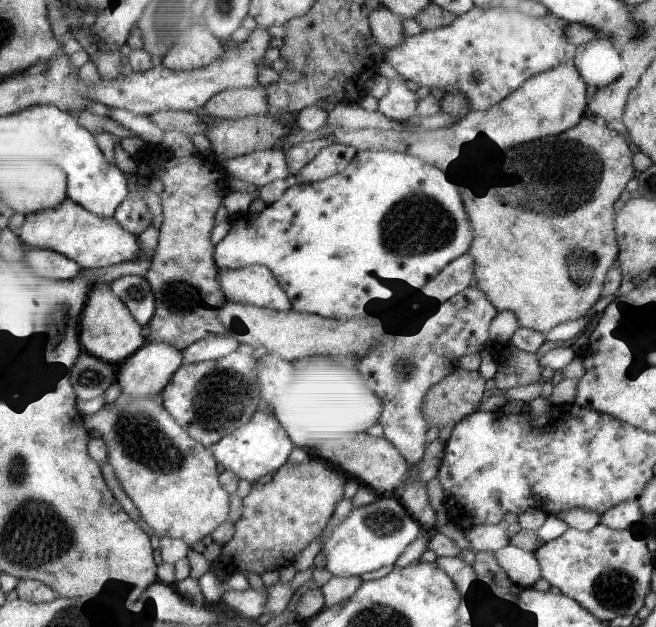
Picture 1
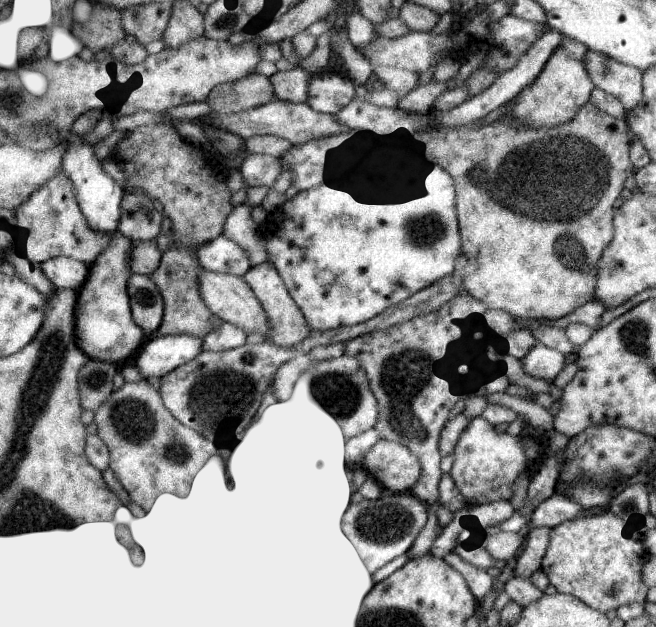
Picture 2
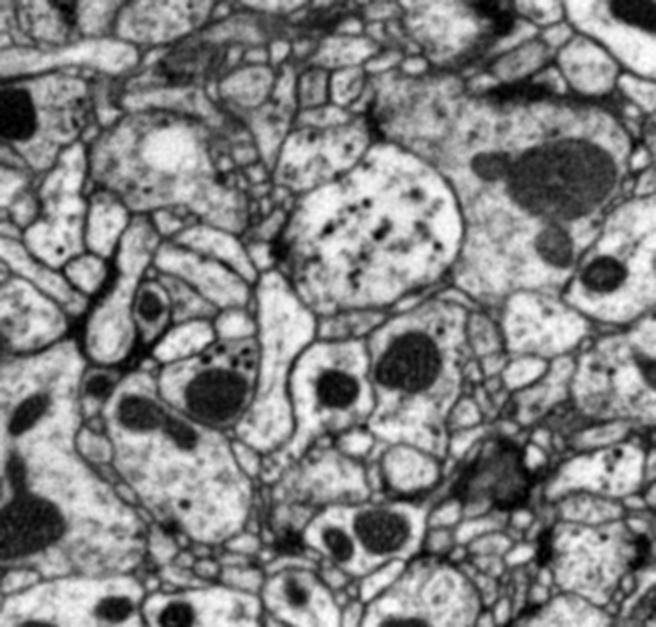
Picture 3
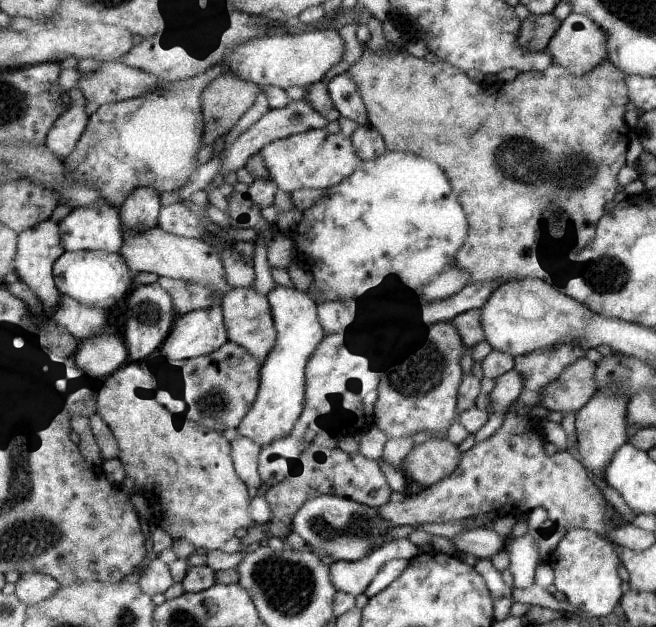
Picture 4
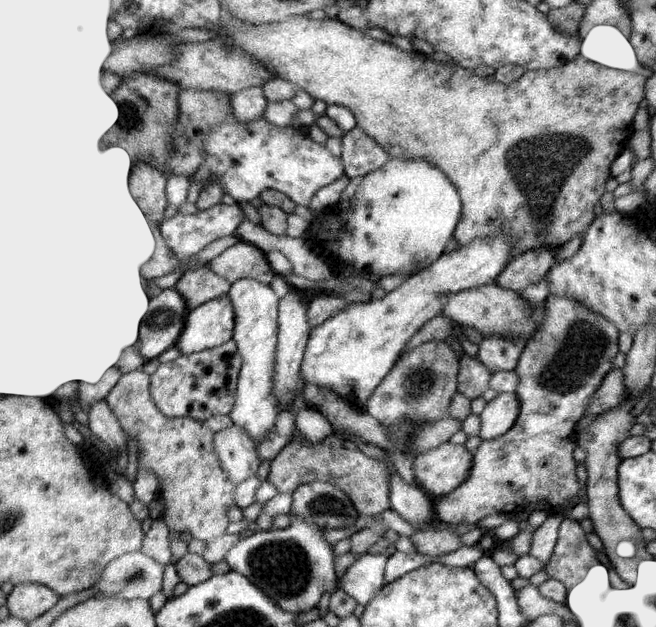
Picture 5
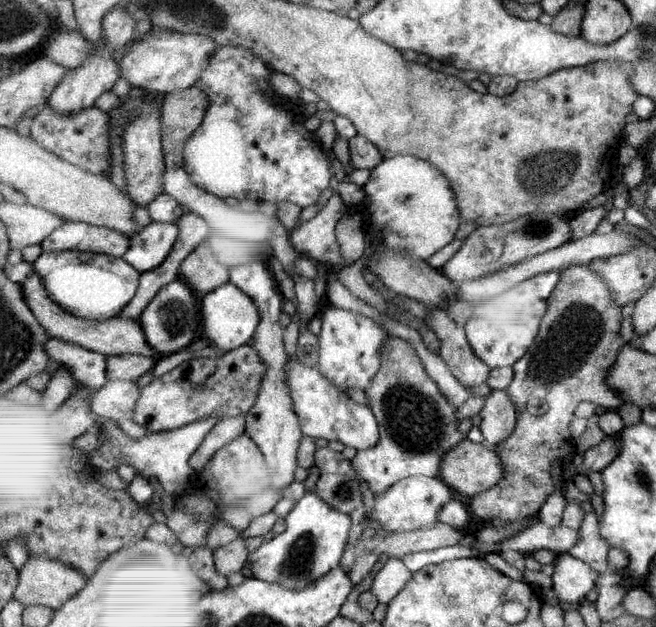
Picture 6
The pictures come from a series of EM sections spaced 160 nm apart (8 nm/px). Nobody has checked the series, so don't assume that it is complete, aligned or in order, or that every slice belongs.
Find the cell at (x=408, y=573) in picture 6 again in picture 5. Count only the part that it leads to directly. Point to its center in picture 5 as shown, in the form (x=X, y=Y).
(x=362, y=581)

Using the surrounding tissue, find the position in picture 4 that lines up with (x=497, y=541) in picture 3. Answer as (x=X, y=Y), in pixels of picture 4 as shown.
(x=498, y=541)

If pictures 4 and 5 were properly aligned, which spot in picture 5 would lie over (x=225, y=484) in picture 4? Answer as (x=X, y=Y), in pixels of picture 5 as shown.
(x=216, y=474)

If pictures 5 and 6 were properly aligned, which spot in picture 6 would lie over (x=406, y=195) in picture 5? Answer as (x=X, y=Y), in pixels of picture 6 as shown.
(x=406, y=194)

